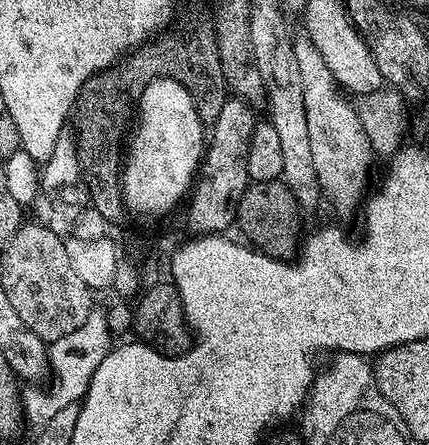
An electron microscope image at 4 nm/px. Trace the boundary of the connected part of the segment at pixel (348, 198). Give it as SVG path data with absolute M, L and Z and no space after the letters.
M306 34L296 35L293 47L297 54L297 67L301 69L301 82L305 82L305 119L309 125L309 142L319 191L341 215L347 216L355 207L358 209L368 195L367 179L371 176L373 149L358 107L347 101L348 93L335 80L321 56L321 50L313 46Z

